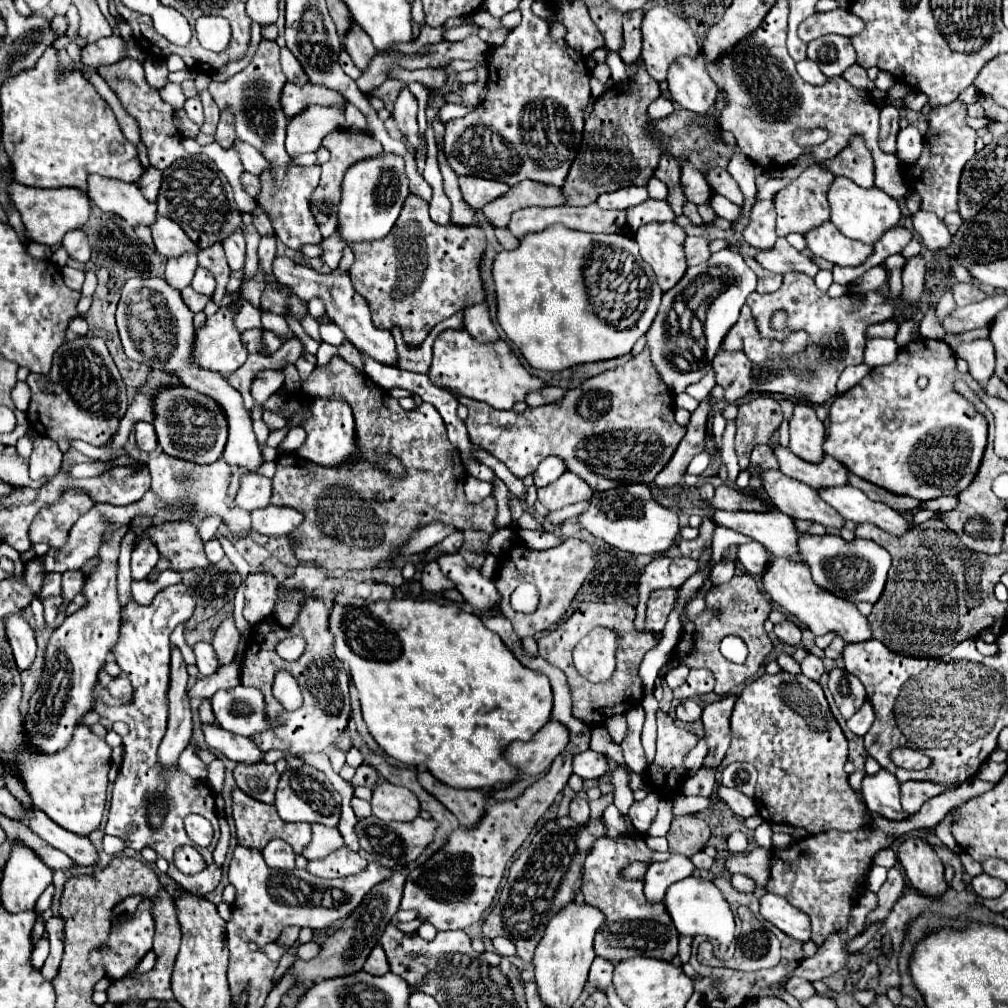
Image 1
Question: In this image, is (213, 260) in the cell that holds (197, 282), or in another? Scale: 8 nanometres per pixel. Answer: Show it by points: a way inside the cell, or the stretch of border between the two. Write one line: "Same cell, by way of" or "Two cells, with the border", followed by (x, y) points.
Two cells, with the border (199, 265), (210, 270), (210, 272), (212, 272), (212, 274), (214, 275), (214, 278), (216, 279), (216, 289), (213, 293), (213, 296), (211, 297)

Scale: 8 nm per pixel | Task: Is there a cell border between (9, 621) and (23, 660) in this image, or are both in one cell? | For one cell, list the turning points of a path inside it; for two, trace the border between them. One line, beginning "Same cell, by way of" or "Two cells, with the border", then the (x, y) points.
Same cell, by way of (24, 645)

